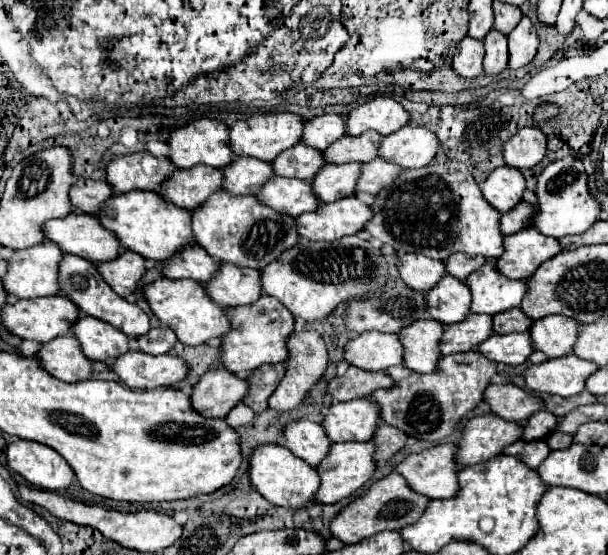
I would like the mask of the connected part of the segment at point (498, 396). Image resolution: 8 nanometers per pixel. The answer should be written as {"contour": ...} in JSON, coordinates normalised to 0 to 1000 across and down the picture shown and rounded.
{"contour":[[[847,692],[801,695],[798,724],[808,732],[808,739],[817,750],[854,764],[863,764],[863,753],[873,753],[877,742],[887,742],[896,735],[896,724],[890,714],[873,710]]]}

